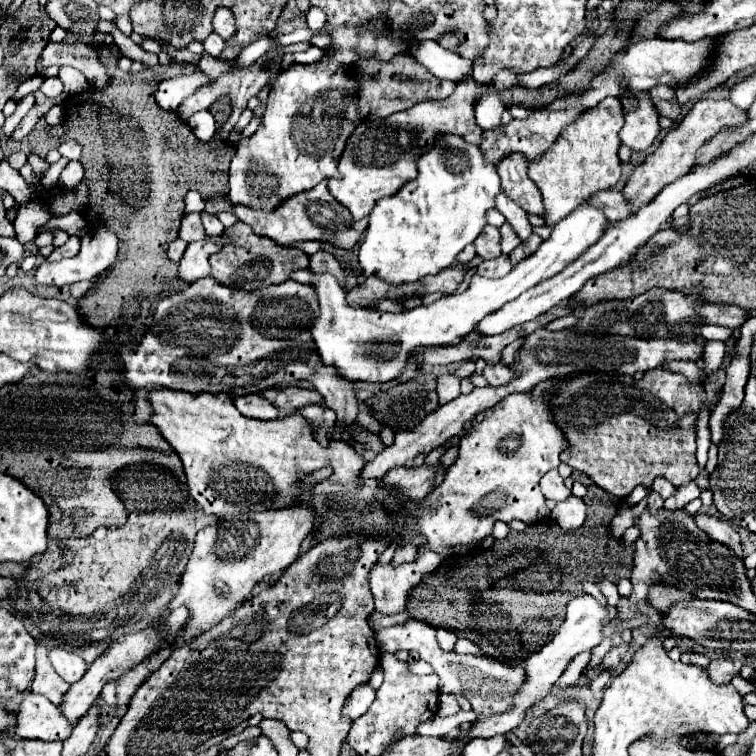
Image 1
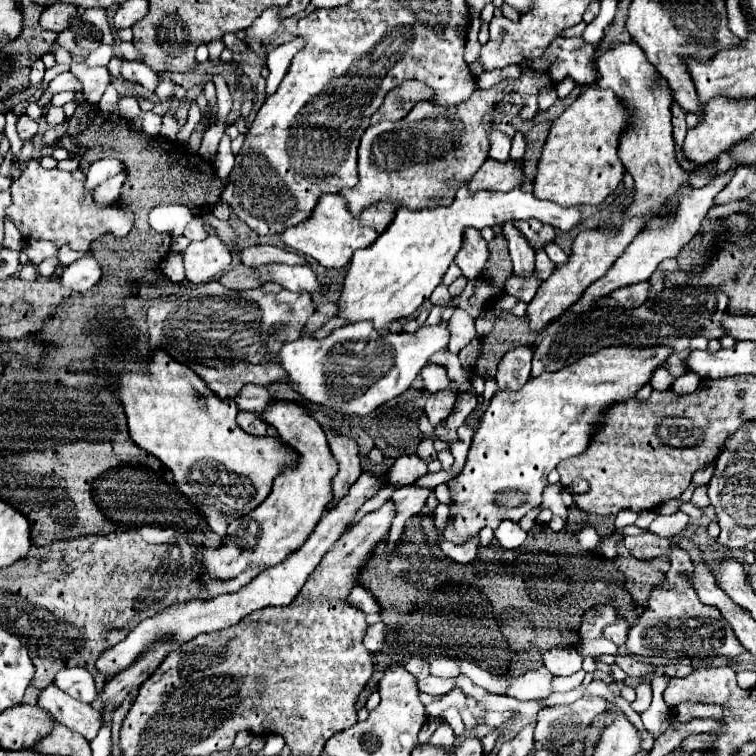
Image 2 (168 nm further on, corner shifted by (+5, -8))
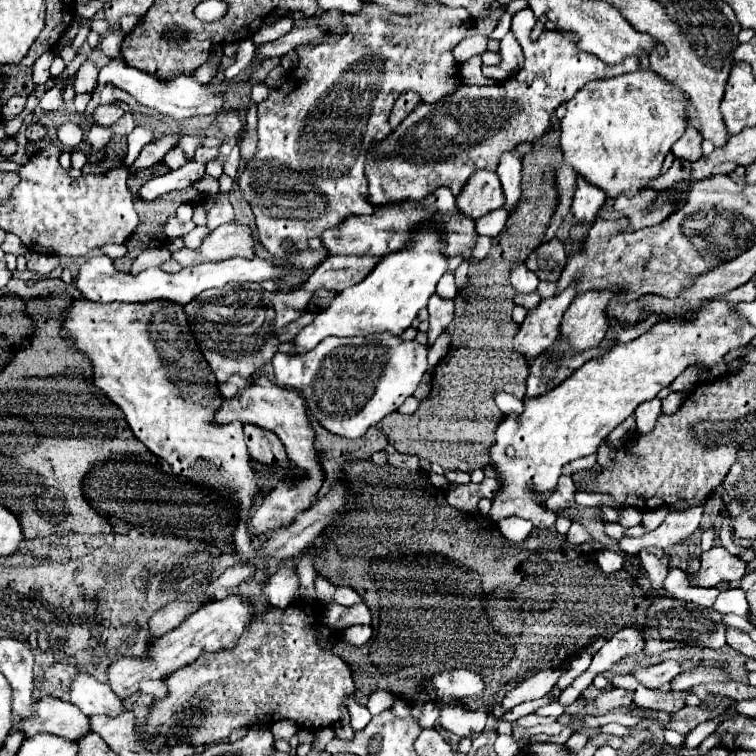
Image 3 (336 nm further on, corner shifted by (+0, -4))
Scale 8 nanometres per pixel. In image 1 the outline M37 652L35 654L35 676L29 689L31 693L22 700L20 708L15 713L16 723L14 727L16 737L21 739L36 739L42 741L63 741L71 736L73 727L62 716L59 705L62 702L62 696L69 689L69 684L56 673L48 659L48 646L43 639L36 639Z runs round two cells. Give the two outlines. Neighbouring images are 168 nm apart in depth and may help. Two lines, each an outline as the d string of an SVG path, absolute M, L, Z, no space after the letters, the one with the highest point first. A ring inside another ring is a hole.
M36 639L37 652L35 654L35 676L31 686L31 694L41 695L50 700L51 704L59 706L62 702L62 696L69 689L69 684L56 673L48 659L48 646L43 639Z
M28 694L15 713L16 737L42 741L63 741L71 736L73 727L62 716L59 706L46 697Z

